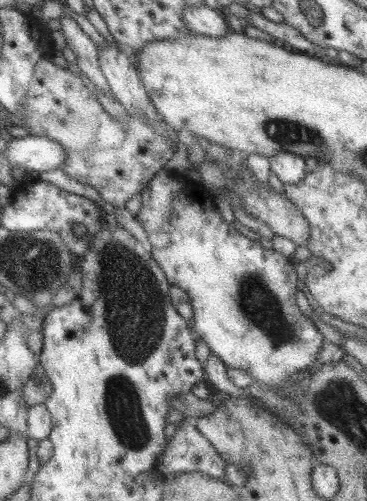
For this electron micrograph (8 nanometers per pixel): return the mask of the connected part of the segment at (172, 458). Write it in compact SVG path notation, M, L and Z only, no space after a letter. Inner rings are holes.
M191 420L176 425L174 435L165 443L162 454L154 466L154 473L164 477L178 473L198 472L202 476L225 481L224 469L228 465L219 456L214 446L210 444L197 430Z

